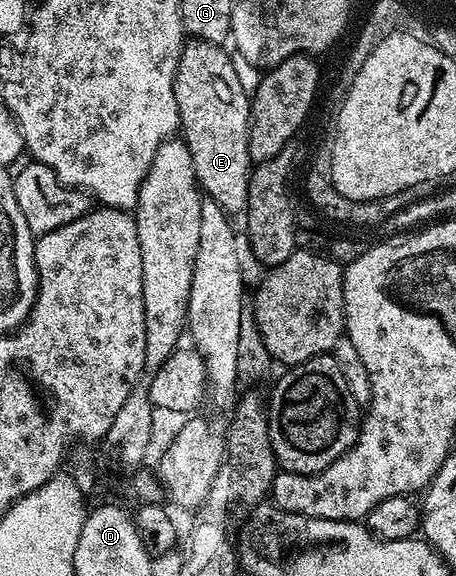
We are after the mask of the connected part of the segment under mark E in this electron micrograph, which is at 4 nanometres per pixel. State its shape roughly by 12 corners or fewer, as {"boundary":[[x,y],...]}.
{"boundary":[[188,40],[175,73],[198,186],[249,204],[249,92],[232,54]]}

